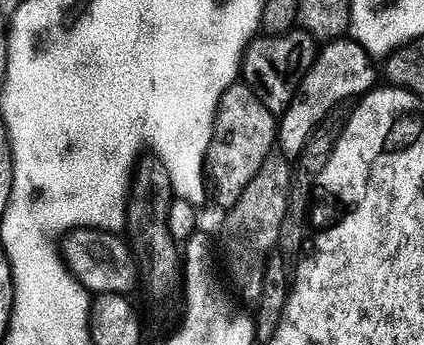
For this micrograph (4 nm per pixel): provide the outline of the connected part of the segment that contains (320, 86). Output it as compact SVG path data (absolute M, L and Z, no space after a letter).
M354 39L326 42L318 50L313 67L305 75L302 85L287 110L278 118L279 136L277 145L288 158L295 156L311 141L319 124L338 107L342 101L354 102L376 88L377 65L370 53Z

